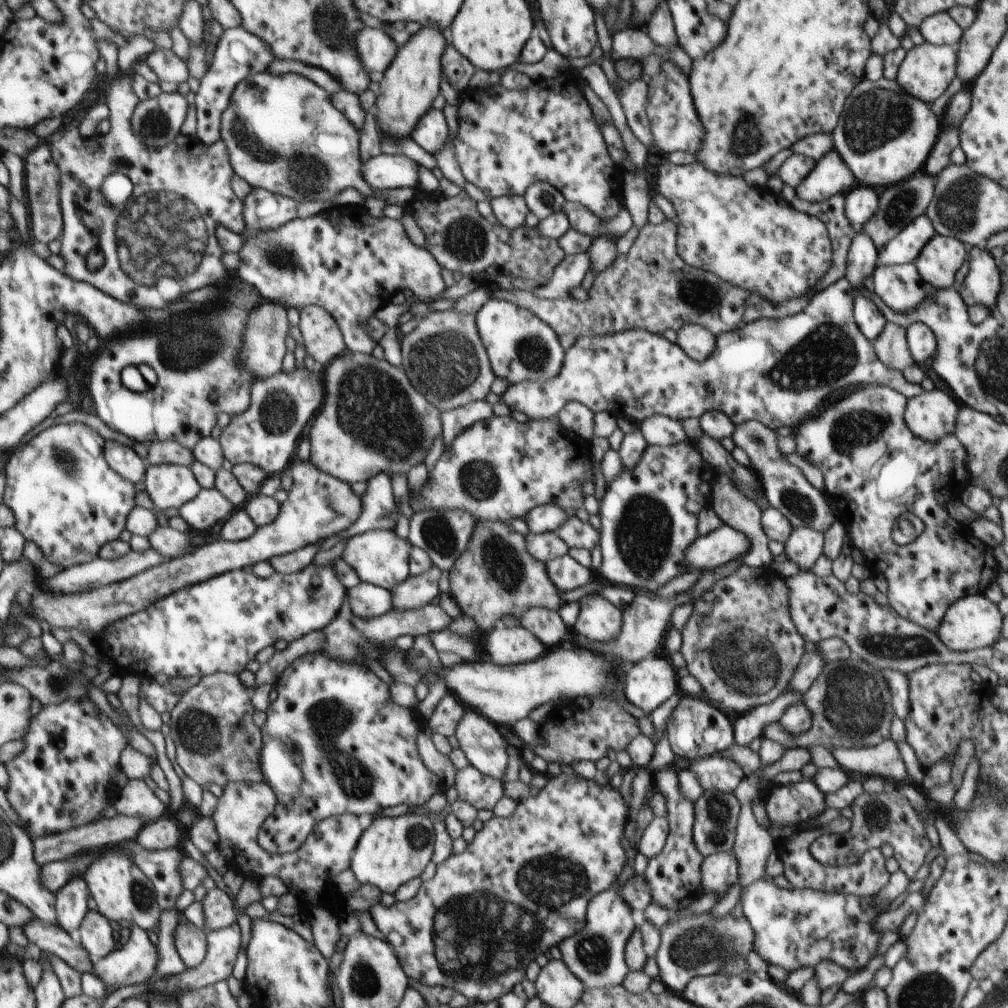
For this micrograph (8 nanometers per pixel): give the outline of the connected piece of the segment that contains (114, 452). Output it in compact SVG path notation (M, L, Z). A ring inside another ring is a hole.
M107 440L106 459L112 469L134 484L138 484L146 478L147 467L144 465L144 461L129 445Z

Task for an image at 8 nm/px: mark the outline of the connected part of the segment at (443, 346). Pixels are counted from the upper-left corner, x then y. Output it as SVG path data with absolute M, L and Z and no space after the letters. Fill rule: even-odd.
M456 309L432 311L421 318L407 335L400 335L402 366L412 386L440 412L449 411L474 401L484 401L497 377L492 372L487 350L476 326L476 314L458 312Z

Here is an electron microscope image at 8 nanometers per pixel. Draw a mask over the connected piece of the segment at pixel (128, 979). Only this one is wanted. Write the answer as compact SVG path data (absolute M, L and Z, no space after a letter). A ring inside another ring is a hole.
M130 926L130 938L121 948L93 962L93 972L107 986L116 988L146 982L156 970L158 948L139 926Z

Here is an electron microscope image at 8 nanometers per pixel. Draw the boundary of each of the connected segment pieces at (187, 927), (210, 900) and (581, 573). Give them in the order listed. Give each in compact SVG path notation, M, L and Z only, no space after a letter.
M181 922L175 929L175 947L188 968L197 967L207 953L207 933L194 923Z
M222 889L207 890L201 905L204 909L205 924L208 932L228 928L236 921L234 903Z
M569 554L545 563L550 580L556 585L560 594L565 591L575 591L591 582L594 571L586 568Z

